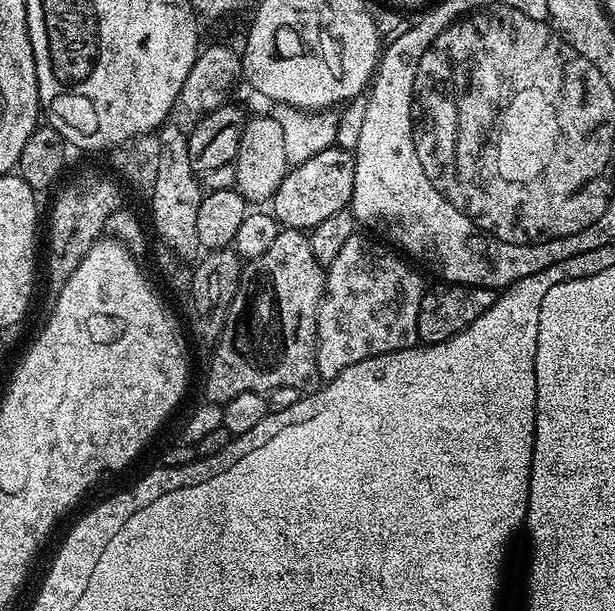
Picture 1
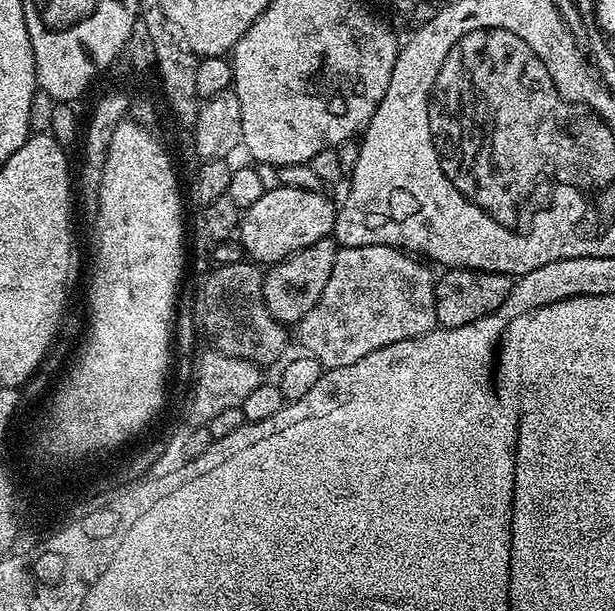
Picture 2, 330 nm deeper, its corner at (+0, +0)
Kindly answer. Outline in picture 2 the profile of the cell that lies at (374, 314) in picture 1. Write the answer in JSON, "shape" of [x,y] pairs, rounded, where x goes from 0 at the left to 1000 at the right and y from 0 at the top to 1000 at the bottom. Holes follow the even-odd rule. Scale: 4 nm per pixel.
{"shape":[[[626,399],[553,406],[543,422],[543,442],[524,473],[524,488],[491,520],[485,532],[488,563],[496,578],[525,596],[528,604],[569,599],[582,586],[595,586],[607,573],[621,566],[641,566],[641,560],[660,560],[667,553],[691,550],[712,535],[709,529],[709,460],[711,453],[675,417],[654,406],[636,406]]]}

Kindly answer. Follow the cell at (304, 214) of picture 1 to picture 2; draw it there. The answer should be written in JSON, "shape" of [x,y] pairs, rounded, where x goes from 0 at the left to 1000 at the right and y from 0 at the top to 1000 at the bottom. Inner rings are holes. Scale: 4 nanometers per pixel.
{"shape":[[[447,306],[431,311],[413,337],[395,342],[390,357],[390,399],[402,424],[423,435],[450,432],[498,403],[511,403],[511,396],[535,391],[546,370],[548,336],[540,336],[525,313]]]}

